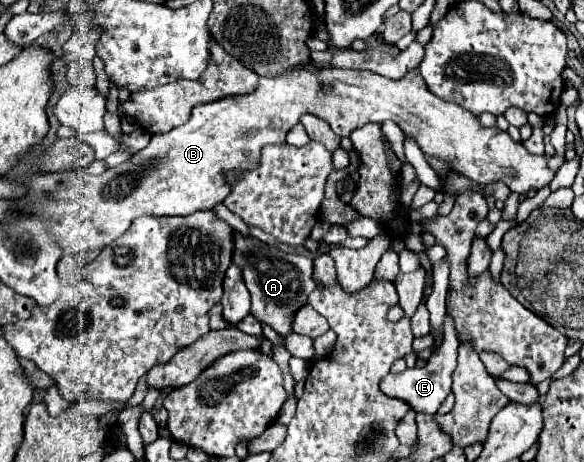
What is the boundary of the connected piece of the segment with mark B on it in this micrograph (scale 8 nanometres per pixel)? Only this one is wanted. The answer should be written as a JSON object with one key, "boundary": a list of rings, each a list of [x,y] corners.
{"boundary":[[[287,69],[279,73],[277,77],[259,77],[257,89],[249,95],[231,95],[223,97],[213,103],[203,103],[193,107],[191,117],[187,123],[171,129],[169,133],[155,133],[151,137],[151,143],[133,155],[129,161],[107,169],[103,175],[93,177],[85,171],[63,171],[63,173],[43,173],[35,175],[31,179],[25,179],[23,183],[29,187],[27,197],[17,199],[19,209],[27,207],[27,213],[41,213],[47,217],[51,233],[57,235],[59,245],[63,247],[65,255],[85,253],[93,249],[103,249],[109,243],[113,243],[119,235],[123,235],[131,223],[141,215],[161,217],[161,215],[191,215],[199,209],[213,209],[217,203],[221,203],[229,193],[231,185],[225,179],[225,173],[233,171],[235,177],[241,177],[241,173],[247,173],[255,169],[261,161],[261,149],[269,143],[285,143],[285,137],[291,127],[295,127],[301,119],[301,115],[311,113],[315,117],[321,117],[331,125],[335,135],[347,137],[353,129],[363,127],[365,123],[377,123],[383,121],[395,121],[405,137],[411,137],[417,141],[419,149],[425,155],[443,159],[451,171],[455,171],[461,177],[471,179],[477,185],[489,185],[495,181],[503,181],[511,191],[525,195],[531,189],[541,189],[549,185],[555,177],[555,171],[547,167],[545,155],[531,155],[523,143],[515,143],[509,133],[497,129],[497,127],[483,127],[479,119],[463,109],[461,105],[443,101],[435,97],[419,77],[419,69],[407,71],[401,79],[393,81],[381,75],[375,75],[371,71],[357,71],[357,69],[319,69],[319,71],[307,71],[307,69]]]}

